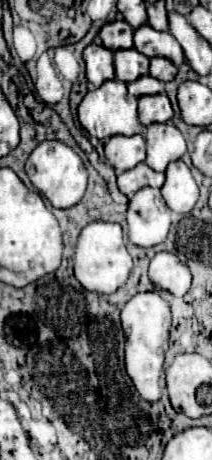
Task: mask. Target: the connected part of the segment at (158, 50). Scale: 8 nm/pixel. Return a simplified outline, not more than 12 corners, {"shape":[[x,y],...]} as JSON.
{"shape":[[148,24],[134,32],[134,48],[148,58],[184,62],[178,40]]}

